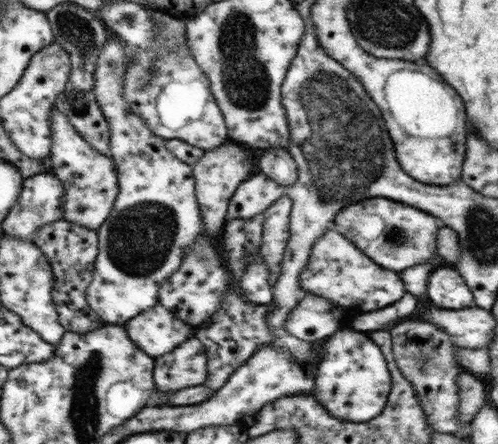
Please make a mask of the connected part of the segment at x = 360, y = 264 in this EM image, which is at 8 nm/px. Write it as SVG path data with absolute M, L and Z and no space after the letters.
M327 230L313 244L311 258L299 277L301 277L302 292L311 291L352 312L362 310L366 313L381 310L395 304L405 294L405 286L403 286L404 282L400 273L375 263L357 248L353 241L333 230Z

